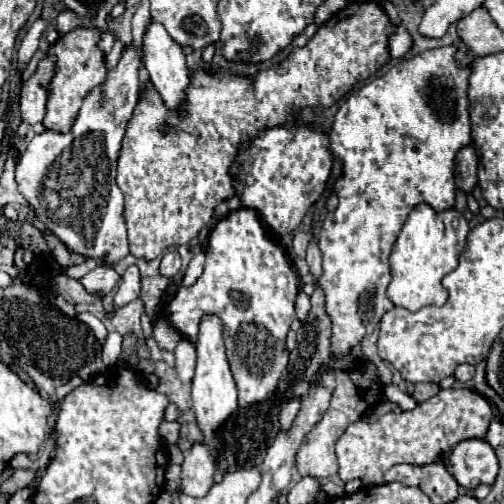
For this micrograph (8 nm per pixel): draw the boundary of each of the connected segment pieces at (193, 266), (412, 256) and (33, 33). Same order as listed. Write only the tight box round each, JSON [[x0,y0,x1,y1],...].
[[183,253,205,287],[387,203,469,311],[17,19,45,73]]

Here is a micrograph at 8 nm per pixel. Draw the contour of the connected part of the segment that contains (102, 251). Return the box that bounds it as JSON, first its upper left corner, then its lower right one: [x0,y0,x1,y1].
[15,45,143,265]

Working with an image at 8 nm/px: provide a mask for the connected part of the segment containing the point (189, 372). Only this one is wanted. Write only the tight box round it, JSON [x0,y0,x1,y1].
[175,339,195,381]

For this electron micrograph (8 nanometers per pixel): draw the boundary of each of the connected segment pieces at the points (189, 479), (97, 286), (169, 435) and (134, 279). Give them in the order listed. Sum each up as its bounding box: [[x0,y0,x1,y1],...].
[[181,445,217,497],[79,267,119,297],[159,421,181,445],[113,265,141,309]]

